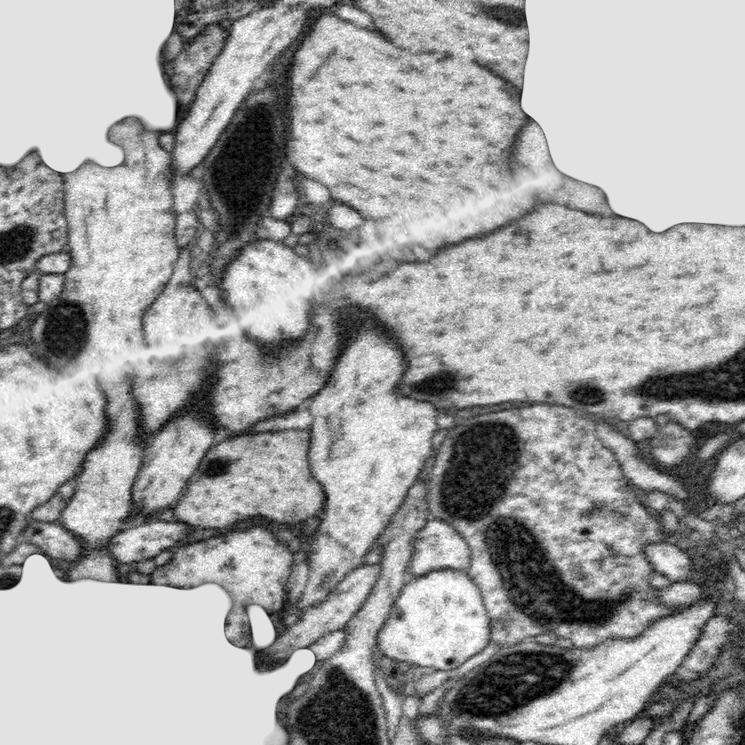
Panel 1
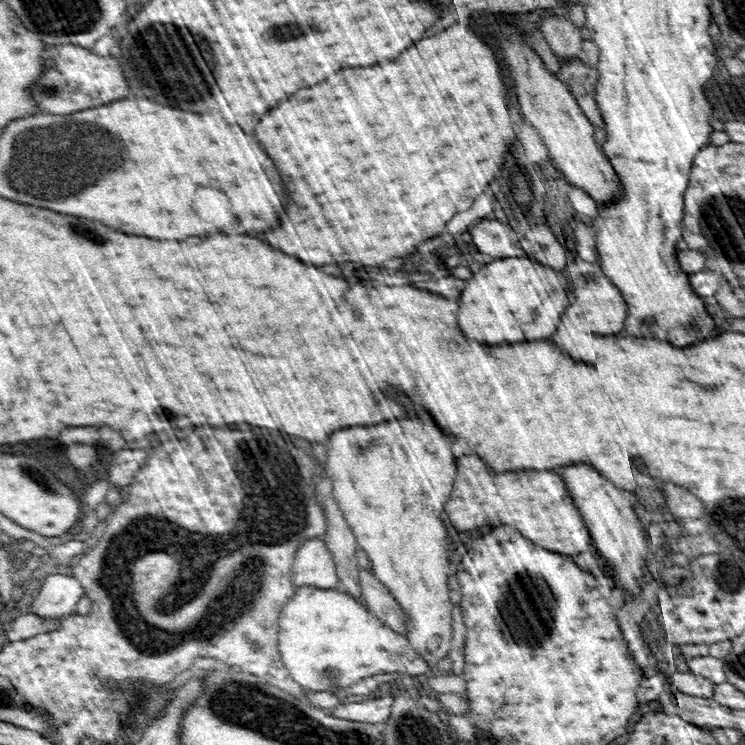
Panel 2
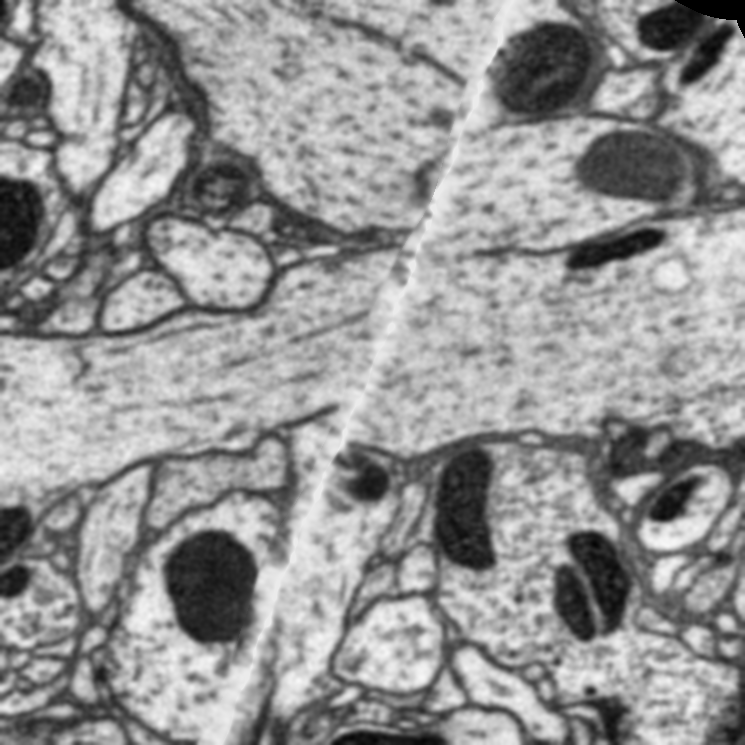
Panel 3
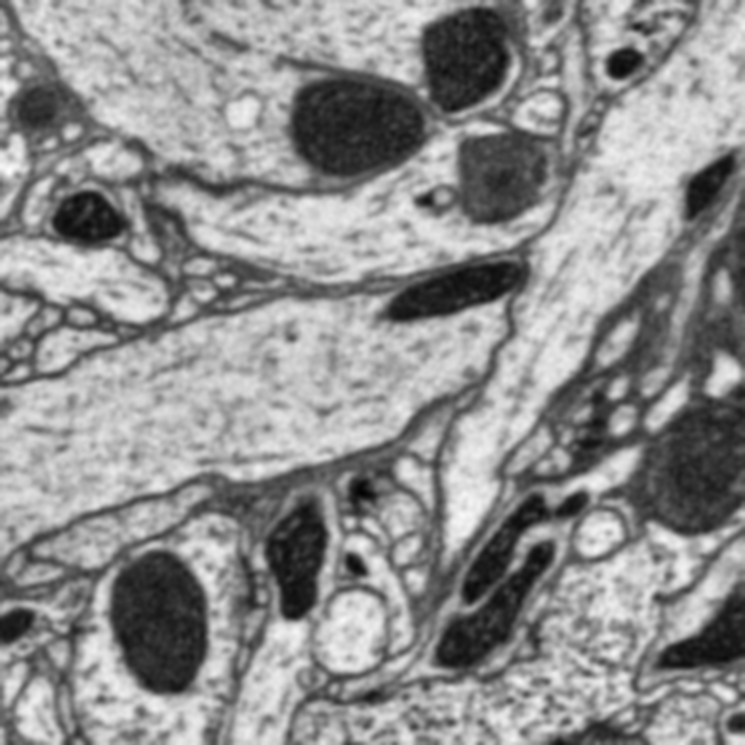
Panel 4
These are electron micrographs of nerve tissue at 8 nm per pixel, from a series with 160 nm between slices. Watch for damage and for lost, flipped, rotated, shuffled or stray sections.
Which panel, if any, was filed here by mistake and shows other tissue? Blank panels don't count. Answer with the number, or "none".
none

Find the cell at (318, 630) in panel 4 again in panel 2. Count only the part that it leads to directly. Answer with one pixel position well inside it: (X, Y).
(329, 640)

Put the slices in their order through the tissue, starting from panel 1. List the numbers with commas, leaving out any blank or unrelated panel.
1, 2, 3, 4

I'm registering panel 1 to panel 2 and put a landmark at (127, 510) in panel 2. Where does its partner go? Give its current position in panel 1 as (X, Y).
(616, 497)

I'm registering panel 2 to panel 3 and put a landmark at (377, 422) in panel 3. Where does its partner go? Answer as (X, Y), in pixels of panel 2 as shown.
(364, 419)

